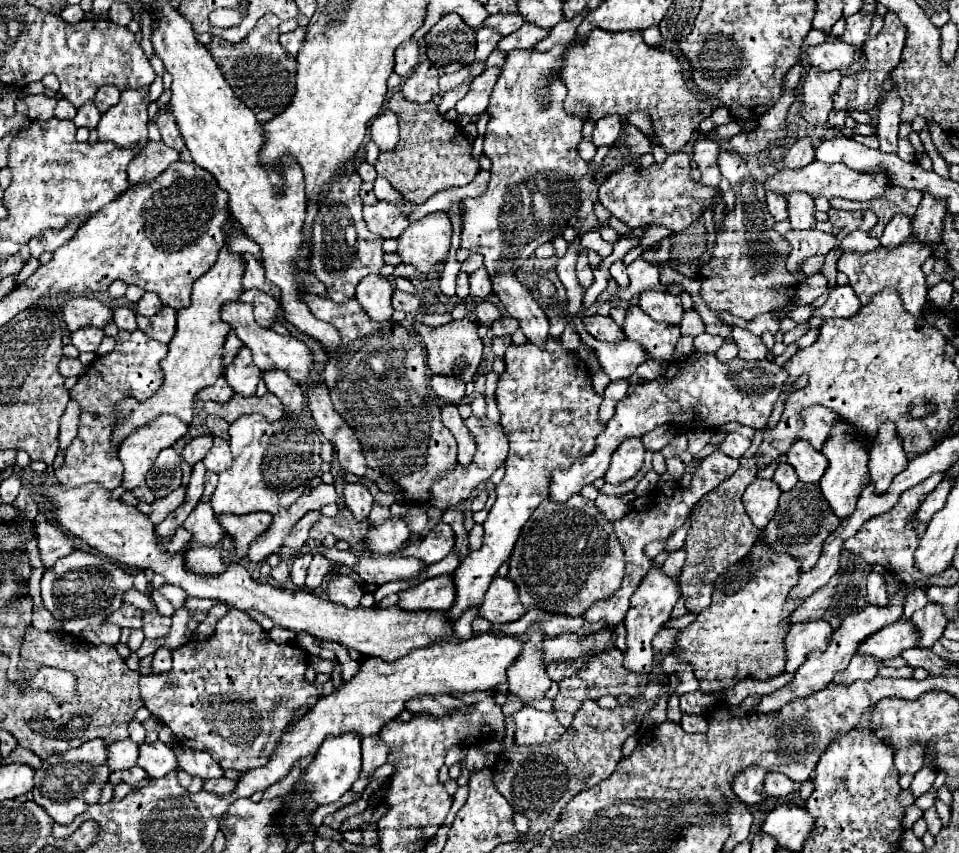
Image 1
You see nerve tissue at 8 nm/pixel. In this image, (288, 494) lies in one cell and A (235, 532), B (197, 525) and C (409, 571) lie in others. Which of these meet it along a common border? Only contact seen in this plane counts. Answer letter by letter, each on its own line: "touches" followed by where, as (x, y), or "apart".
A: touches (235, 515)
B: touches (212, 508)
C: apart

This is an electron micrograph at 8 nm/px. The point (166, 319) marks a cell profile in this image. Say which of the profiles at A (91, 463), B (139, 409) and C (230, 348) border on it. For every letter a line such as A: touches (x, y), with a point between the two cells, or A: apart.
A: touches (151, 336)
B: touches (175, 326)
C: apart

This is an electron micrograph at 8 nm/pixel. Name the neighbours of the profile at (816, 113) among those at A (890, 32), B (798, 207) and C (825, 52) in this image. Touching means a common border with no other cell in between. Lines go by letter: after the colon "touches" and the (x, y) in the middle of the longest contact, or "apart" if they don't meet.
A: touches (835, 93)
B: apart
C: touches (824, 70)

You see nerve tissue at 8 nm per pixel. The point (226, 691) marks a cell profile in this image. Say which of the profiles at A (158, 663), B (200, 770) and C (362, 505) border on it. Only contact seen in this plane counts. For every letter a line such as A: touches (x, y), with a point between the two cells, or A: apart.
A: touches (170, 666)
B: touches (205, 752)
C: apart

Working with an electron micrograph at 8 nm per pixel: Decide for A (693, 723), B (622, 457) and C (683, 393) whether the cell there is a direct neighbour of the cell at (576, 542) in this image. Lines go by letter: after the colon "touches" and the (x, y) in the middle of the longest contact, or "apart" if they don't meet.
A: apart
B: apart
C: touches (564, 500)

